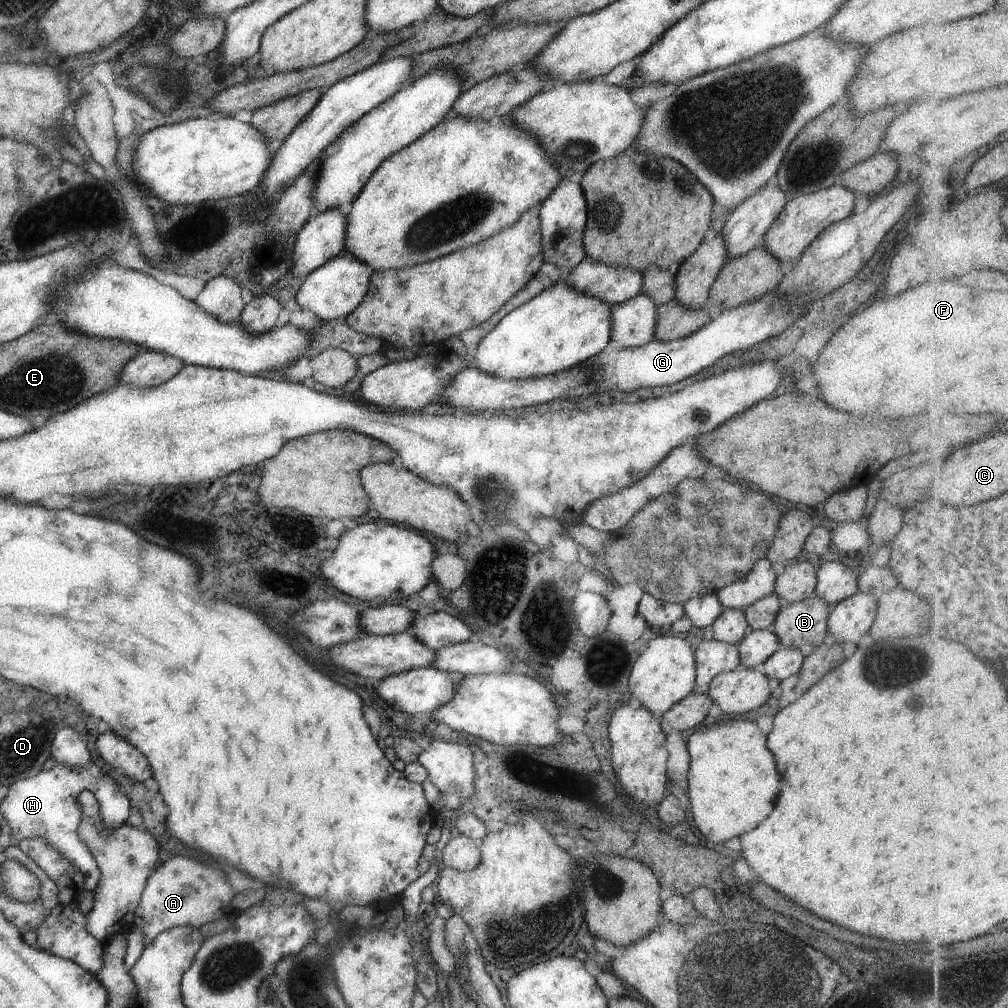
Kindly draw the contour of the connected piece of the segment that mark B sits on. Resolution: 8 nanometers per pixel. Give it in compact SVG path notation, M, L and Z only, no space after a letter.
M811 593L801 602L782 603L770 629L781 647L799 648L808 643L819 647L826 634L826 620L832 605Z

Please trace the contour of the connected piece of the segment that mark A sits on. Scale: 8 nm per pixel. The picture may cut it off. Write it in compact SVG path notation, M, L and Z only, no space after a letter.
M173 856L158 864L147 878L140 902L133 911L131 924L145 934L143 946L147 946L157 934L168 928L201 928L207 922L219 920L229 911L229 901L234 894L226 873L225 864L219 868L219 865L203 864L183 856Z

